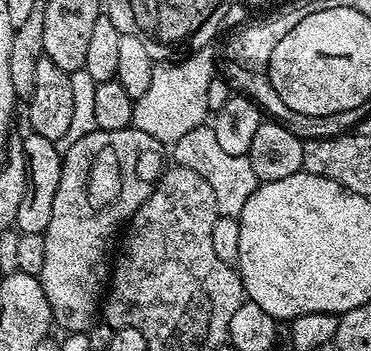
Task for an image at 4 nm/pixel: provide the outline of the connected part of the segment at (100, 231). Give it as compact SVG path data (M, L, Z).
M134 127L118 131L96 128L93 133L75 141L63 154L62 179L58 183L58 195L54 195L54 212L43 234L46 239L46 259L42 262L39 278L53 322L57 326L60 324L65 334L87 333L97 324L102 298L110 281L110 254L117 244L118 230L132 220L138 207L146 203L152 188L160 180L166 168L164 153L160 149L163 149L161 141Z

